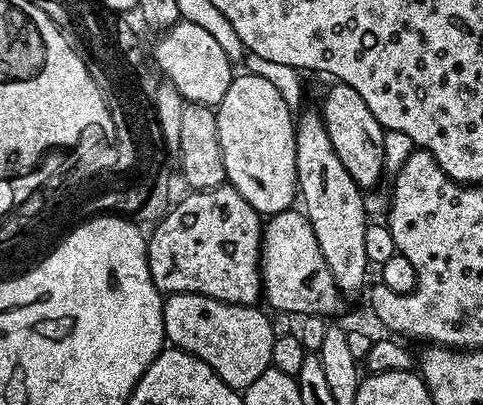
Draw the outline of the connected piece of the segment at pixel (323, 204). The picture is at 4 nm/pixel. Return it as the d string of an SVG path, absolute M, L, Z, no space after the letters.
M316 111L304 112L300 113L295 124L295 166L299 200L300 203L305 203L303 211L315 230L319 250L323 250L323 262L327 262L327 270L331 270L338 288L345 294L357 292L361 287L366 287L365 275L371 271L367 250L363 247L367 223L365 200L361 197L364 195L351 174L343 170L343 162L339 162L339 154L335 154L331 138L327 138L327 130L320 115Z

